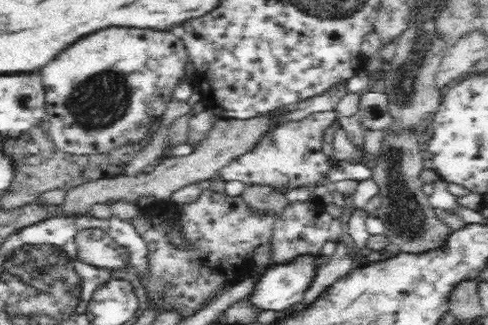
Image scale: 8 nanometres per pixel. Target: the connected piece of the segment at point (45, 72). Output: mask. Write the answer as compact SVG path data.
M107 27L103 31L95 31L83 39L79 39L77 43L73 43L71 47L67 47L67 51L59 53L51 63L47 63L37 75L43 83L44 102L47 111L47 133L52 147L56 150L61 150L63 153L72 155L83 155L91 153L102 153L105 151L109 154L110 151L115 151L120 145L129 143L136 144L143 139L155 119L159 118L166 111L167 102L173 97L171 96L173 87L185 77L185 63L189 60L188 52L186 51L184 42L176 33L169 31L157 31L157 29L135 29L135 27Z

